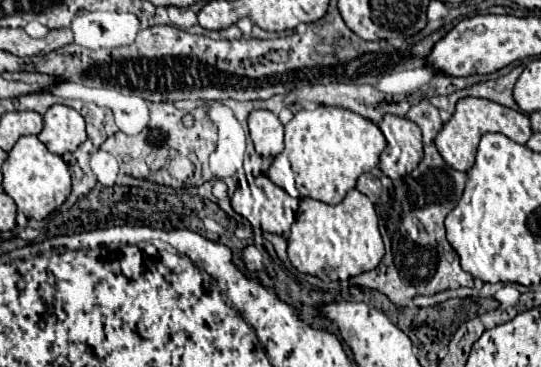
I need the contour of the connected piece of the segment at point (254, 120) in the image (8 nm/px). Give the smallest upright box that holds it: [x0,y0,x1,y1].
[249,109,283,157]

